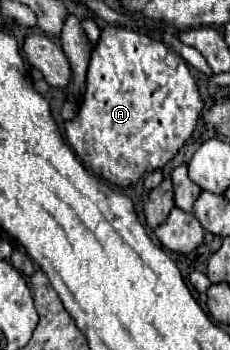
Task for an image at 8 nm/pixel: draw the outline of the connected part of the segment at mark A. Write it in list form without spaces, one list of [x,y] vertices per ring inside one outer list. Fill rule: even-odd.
[[[110,25],[92,49],[86,93],[76,119],[66,121],[66,139],[94,175],[130,187],[178,153],[192,135],[200,111],[198,87],[180,55],[146,33]]]

